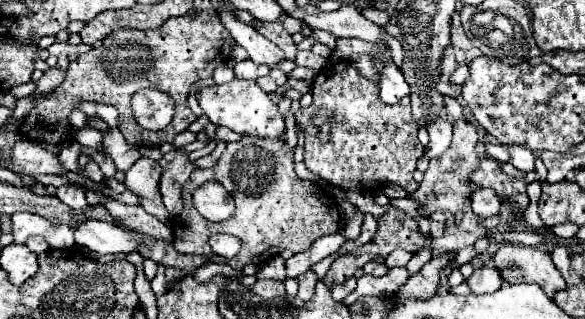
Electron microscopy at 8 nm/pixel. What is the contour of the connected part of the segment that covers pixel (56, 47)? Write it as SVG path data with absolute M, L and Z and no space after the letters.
M68 41L66 42L54 42L51 46L47 48L51 55L59 56L61 54L76 54L81 55L87 53L92 49L92 46L80 43L78 45L71 45Z

